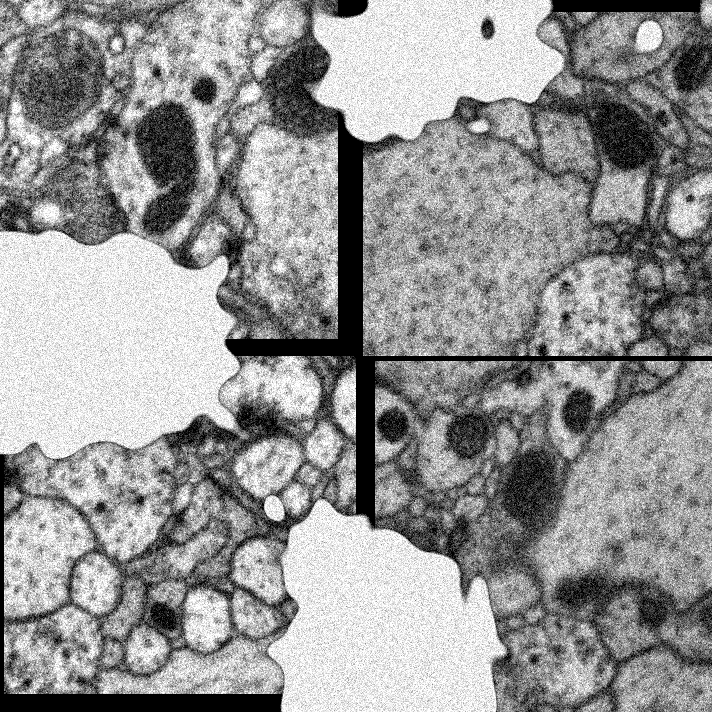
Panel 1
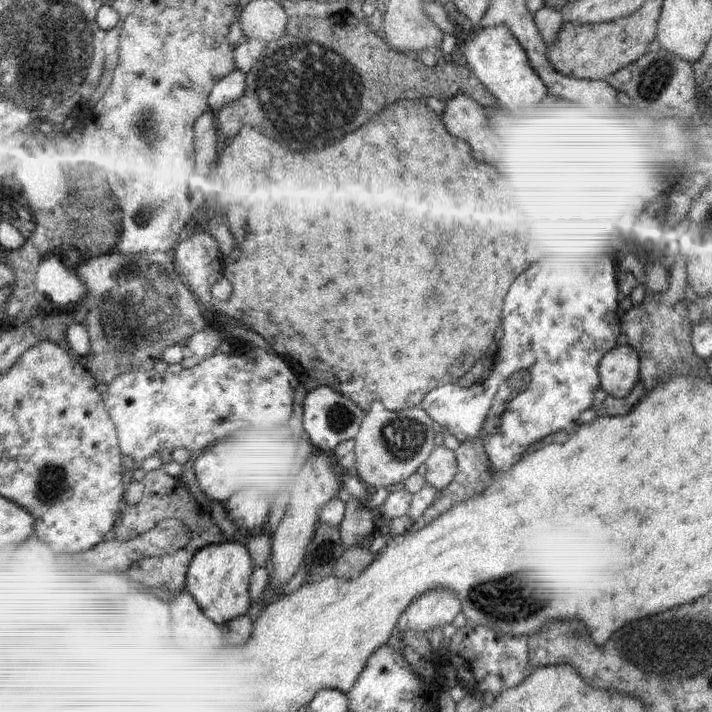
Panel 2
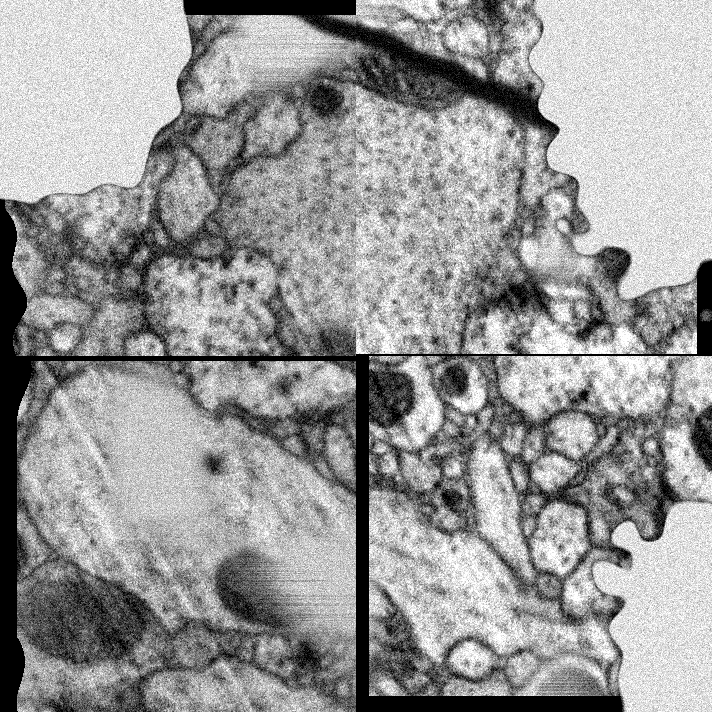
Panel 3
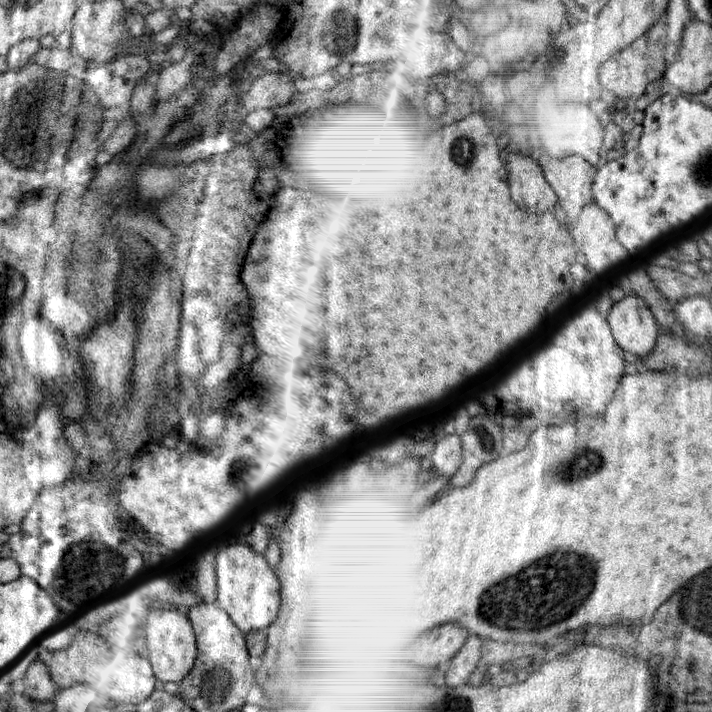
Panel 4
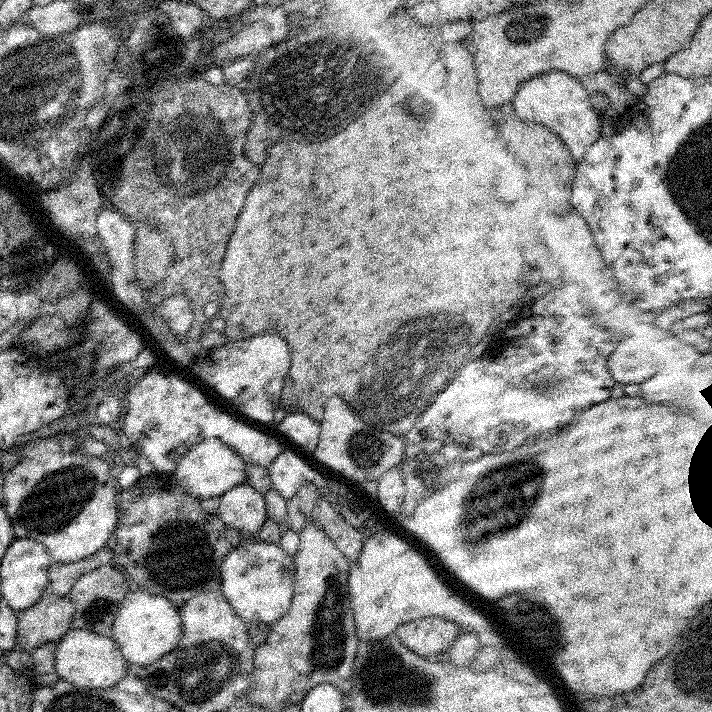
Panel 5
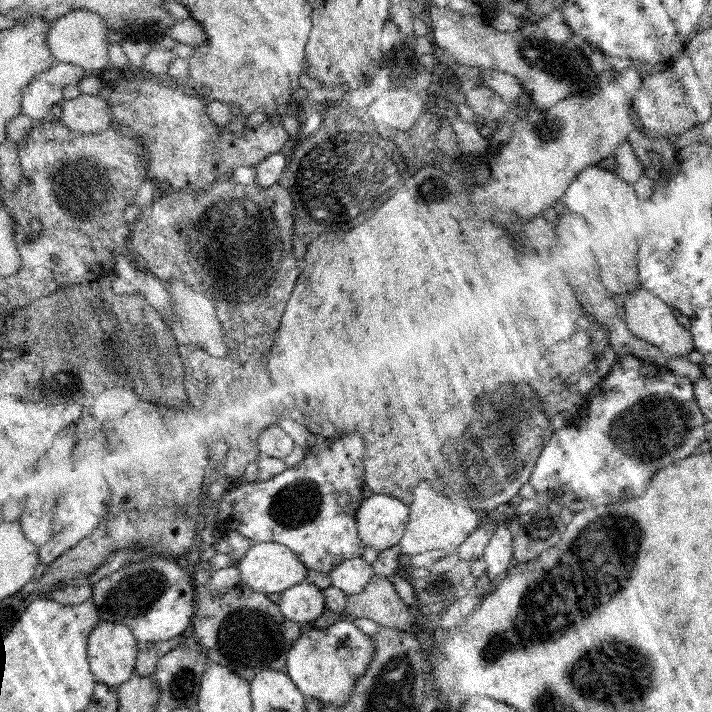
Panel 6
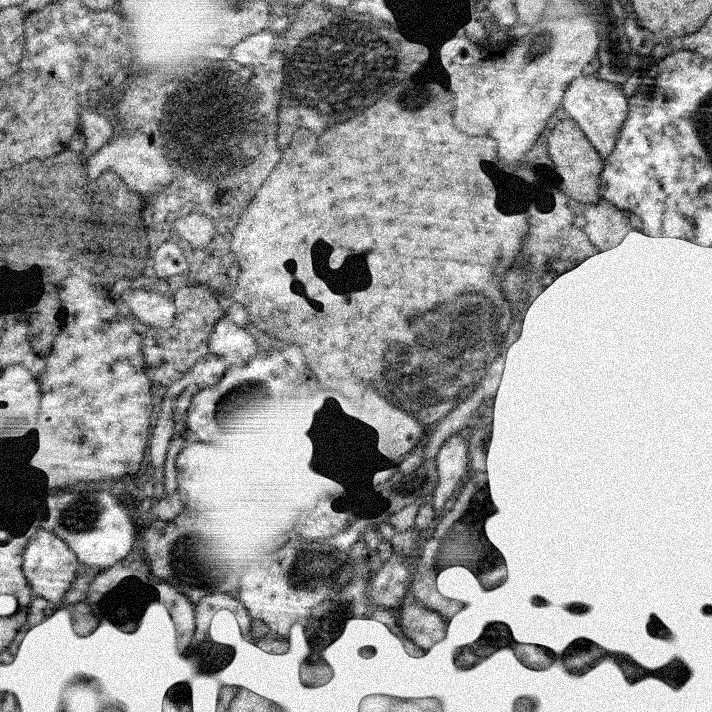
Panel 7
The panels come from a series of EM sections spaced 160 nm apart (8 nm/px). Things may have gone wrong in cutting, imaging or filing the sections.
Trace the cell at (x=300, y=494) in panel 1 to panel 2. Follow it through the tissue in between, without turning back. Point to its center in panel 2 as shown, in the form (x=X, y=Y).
(x=249, y=507)

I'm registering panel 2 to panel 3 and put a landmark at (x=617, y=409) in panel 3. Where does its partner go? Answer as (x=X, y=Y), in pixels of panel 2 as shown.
(x=164, y=451)

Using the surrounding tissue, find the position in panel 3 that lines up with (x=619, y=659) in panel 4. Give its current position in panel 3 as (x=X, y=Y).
(x=200, y=680)

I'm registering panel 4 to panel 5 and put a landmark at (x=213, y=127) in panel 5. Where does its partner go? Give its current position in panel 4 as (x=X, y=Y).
(x=223, y=165)

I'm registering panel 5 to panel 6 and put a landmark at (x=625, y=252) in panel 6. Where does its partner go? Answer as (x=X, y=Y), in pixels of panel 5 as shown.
(x=557, y=185)

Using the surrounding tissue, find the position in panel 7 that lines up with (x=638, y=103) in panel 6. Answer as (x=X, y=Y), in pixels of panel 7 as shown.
(x=633, y=7)

